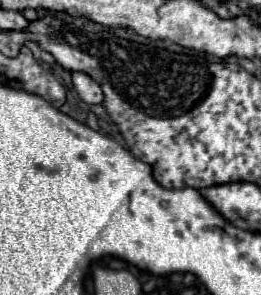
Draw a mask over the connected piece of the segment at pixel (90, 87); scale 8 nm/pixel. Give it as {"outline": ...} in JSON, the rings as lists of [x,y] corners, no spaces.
{"outline":[[[72,73],[72,83],[74,83],[74,89],[78,91],[78,95],[84,103],[100,105],[104,101],[102,87],[92,77],[88,77],[86,73]]]}

